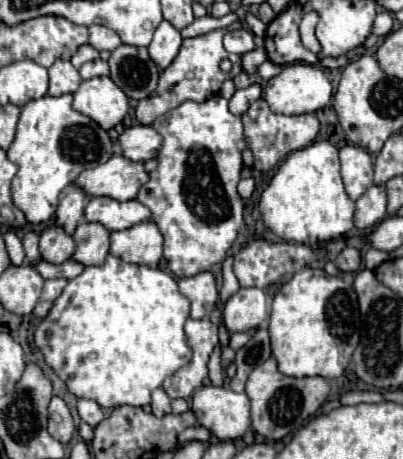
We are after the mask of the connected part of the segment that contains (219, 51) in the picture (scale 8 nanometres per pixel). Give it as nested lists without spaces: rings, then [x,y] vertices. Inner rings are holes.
[[[225,28],[223,30],[213,30],[213,32],[207,32],[203,36],[197,36],[197,38],[187,38],[183,40],[181,44],[181,50],[177,54],[177,58],[161,72],[159,76],[159,84],[157,88],[143,100],[137,102],[137,108],[135,108],[135,116],[137,116],[137,122],[143,124],[143,126],[149,126],[153,124],[153,120],[173,108],[177,108],[179,104],[183,104],[185,100],[191,100],[191,102],[205,102],[209,98],[213,98],[221,84],[227,80],[227,78],[235,78],[239,72],[241,72],[241,56],[239,54],[229,54],[225,52],[223,48],[223,36],[225,36]],[[223,58],[229,58],[233,62],[233,70],[231,72],[221,72],[219,70],[219,62]]]

